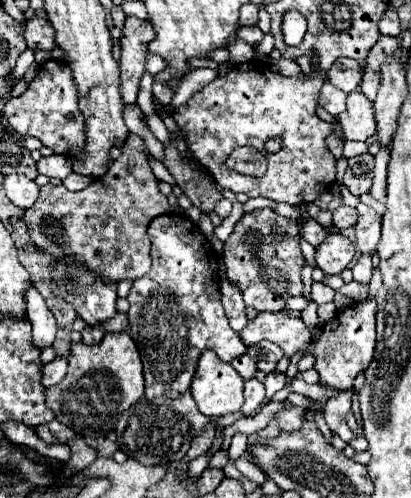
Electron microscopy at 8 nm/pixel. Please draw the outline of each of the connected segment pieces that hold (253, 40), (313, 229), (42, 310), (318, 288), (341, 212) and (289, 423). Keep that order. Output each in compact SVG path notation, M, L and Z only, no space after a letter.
M243 26L237 30L237 38L241 38L251 46L257 46L263 40L263 32L259 30L259 26Z
M309 218L305 224L303 224L303 228L301 228L301 232L303 232L303 238L313 246L313 248L317 248L323 240L325 240L325 228L321 226L321 224L317 224L313 218Z
M29 286L25 290L25 302L27 302L27 316L33 324L33 344L39 348L51 346L55 340L57 326L43 296L33 286Z
M313 282L311 300L313 300L315 304L327 304L327 302L333 302L333 294L335 294L335 290L331 290L329 286L325 286L323 282Z
M339 206L337 210L333 210L333 224L339 230L355 226L357 224L357 210L349 208L349 206Z
M289 406L287 410L283 410L275 420L281 424L281 430L283 432L293 432L295 428L299 428L301 424L303 424L303 408L299 408L299 406Z

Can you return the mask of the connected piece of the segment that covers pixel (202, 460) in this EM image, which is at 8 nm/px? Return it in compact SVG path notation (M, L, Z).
M207 452L207 454L199 456L197 460L189 462L189 474L191 474L191 476L195 476L195 478L199 478L199 476L201 476L201 472L209 466L209 458L211 458L211 454Z

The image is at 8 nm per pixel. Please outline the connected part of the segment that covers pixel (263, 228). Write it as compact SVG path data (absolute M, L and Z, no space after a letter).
M271 208L247 212L225 242L223 262L227 268L227 280L241 290L247 306L259 312L281 312L287 298L299 296L303 290L301 268L305 258L299 248L297 220L283 218Z

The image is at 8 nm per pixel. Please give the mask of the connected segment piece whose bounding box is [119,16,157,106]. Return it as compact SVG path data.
M127 16L123 26L123 36L119 40L121 44L121 102L125 106L137 102L139 92L139 80L145 72L145 56L147 46L155 38L155 30L149 22L139 20L135 16Z

